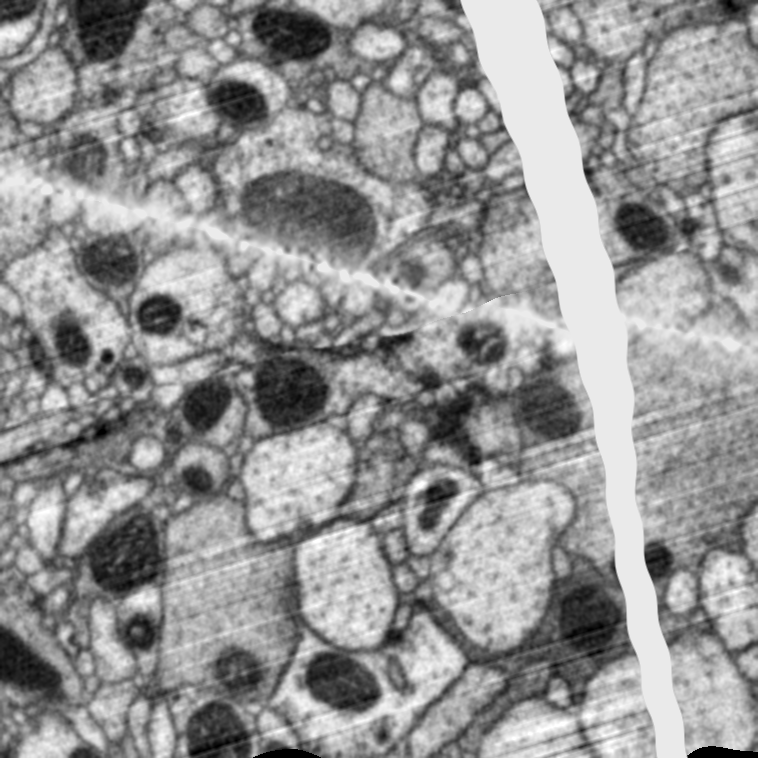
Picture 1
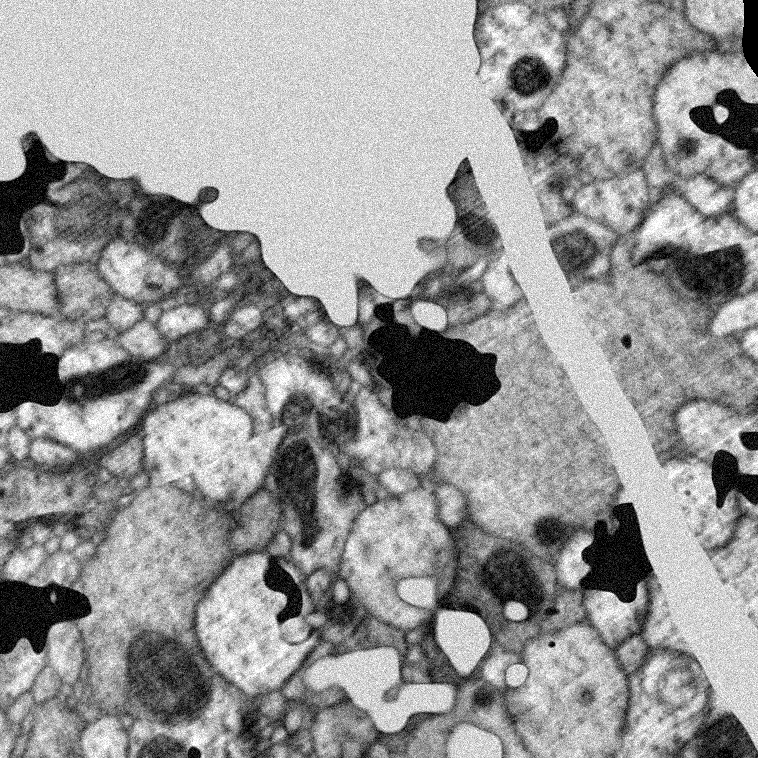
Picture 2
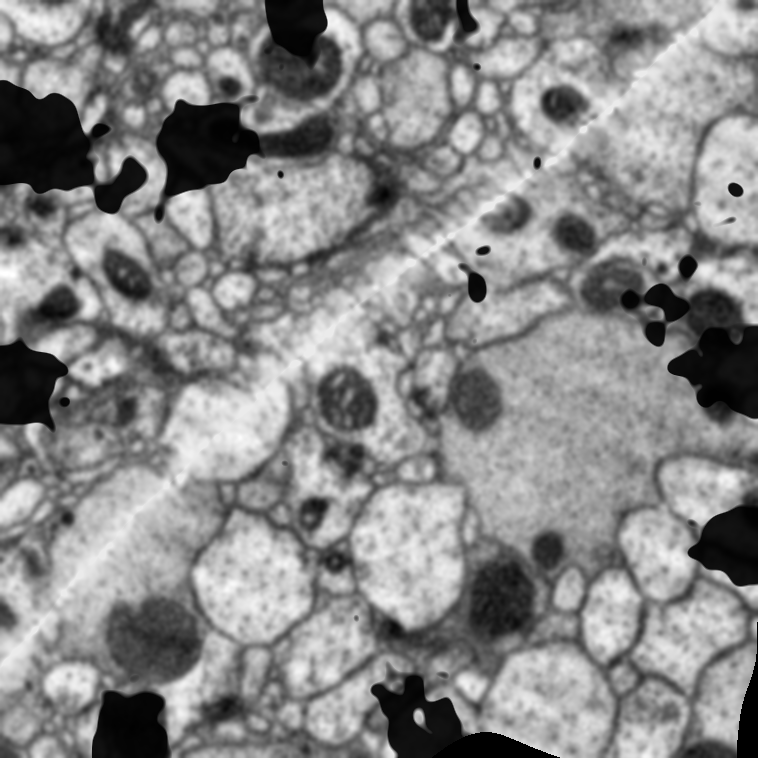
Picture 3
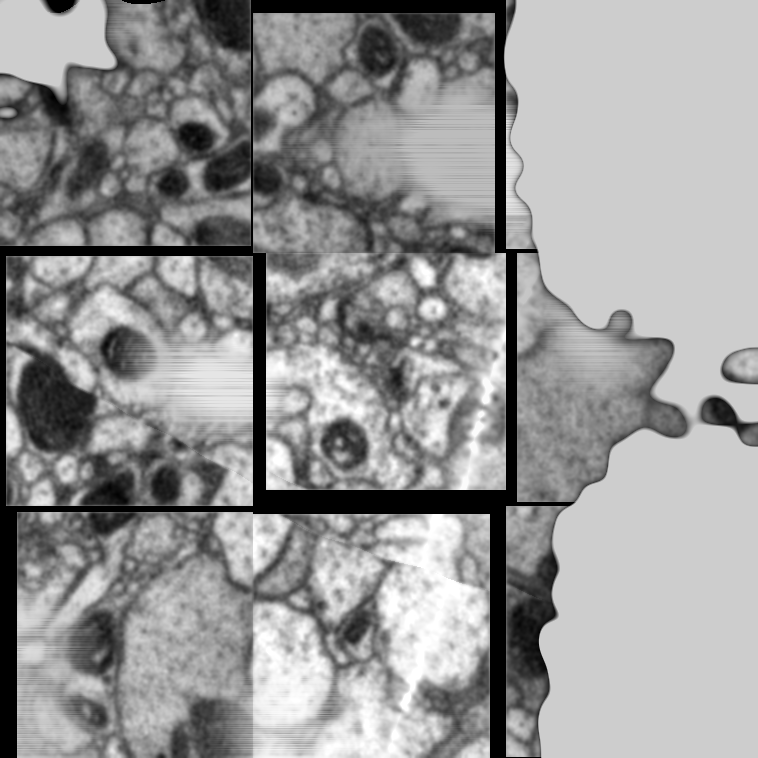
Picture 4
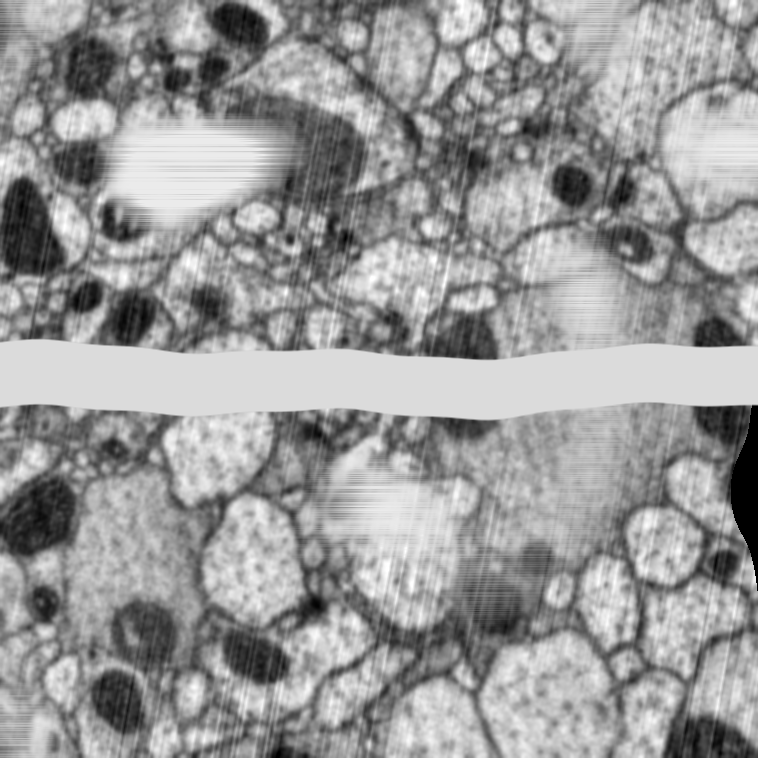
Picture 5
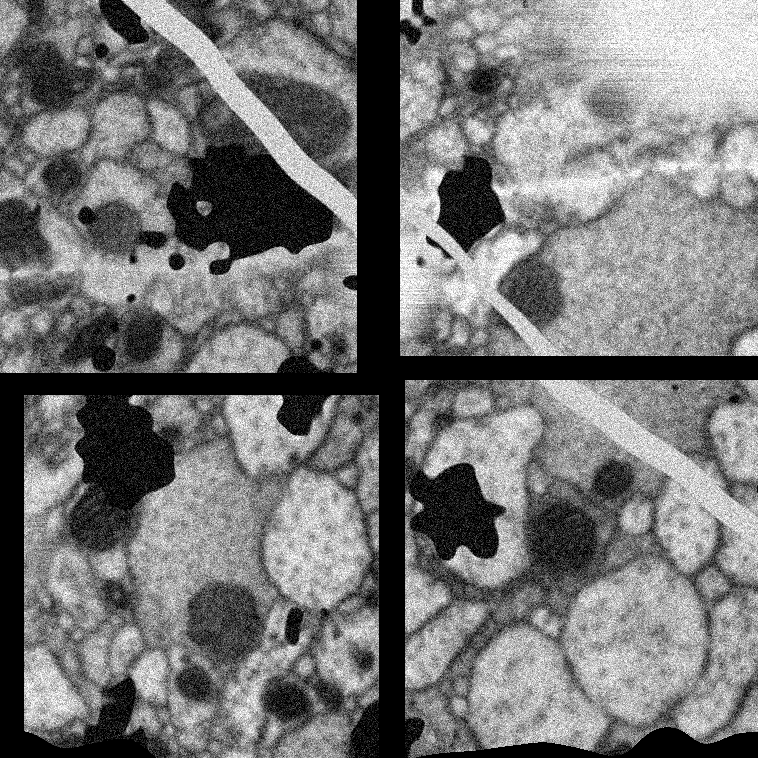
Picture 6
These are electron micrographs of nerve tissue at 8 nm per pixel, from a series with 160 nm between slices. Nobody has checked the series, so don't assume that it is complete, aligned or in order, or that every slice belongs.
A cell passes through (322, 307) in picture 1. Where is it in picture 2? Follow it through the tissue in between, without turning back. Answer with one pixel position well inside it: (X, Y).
(187, 320)

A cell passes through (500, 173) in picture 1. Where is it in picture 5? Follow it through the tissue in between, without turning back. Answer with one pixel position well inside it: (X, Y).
(522, 104)

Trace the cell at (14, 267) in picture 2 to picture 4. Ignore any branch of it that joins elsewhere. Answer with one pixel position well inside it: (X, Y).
(135, 365)

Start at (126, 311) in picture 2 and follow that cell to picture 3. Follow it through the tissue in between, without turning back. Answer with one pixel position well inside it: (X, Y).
(192, 267)

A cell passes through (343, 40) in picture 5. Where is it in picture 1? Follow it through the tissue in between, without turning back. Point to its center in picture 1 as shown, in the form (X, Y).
(343, 102)

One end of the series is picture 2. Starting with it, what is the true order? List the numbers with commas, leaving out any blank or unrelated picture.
2, 3, 4, 6, 5, 1

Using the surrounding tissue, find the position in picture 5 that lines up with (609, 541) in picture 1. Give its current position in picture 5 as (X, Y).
(524, 541)

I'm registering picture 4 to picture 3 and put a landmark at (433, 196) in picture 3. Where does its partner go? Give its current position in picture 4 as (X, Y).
(394, 237)

